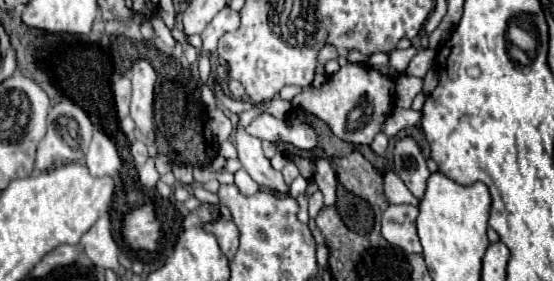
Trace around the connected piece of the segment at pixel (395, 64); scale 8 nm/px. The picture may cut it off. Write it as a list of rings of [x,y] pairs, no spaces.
[[[409,47],[409,49],[392,49],[388,53],[391,67],[402,76],[405,74],[405,69],[411,61],[411,57],[417,53],[417,49],[415,47]]]

